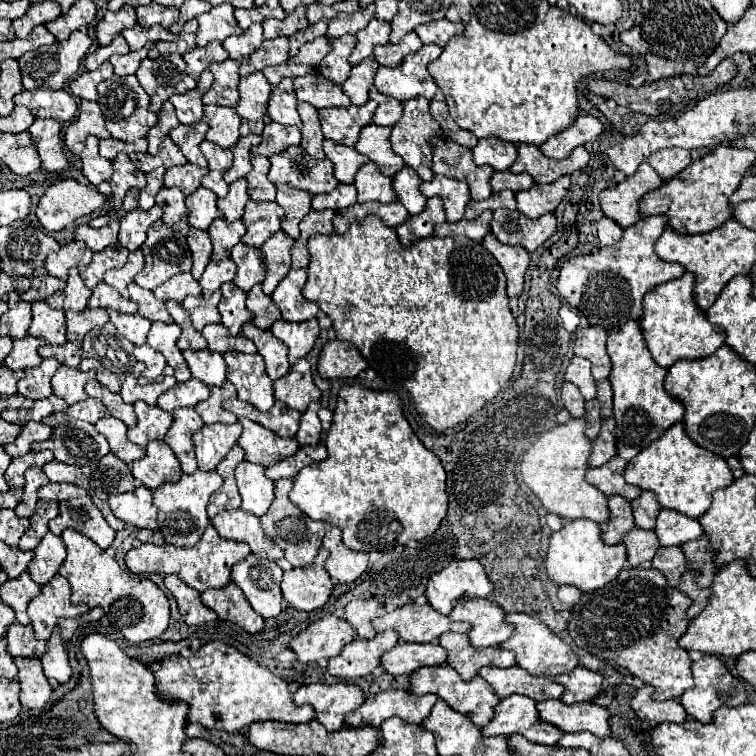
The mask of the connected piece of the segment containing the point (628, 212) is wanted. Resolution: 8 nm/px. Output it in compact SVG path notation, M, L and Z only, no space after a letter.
M642 163L638 171L626 177L622 183L616 183L604 191L600 191L600 207L606 217L616 221L620 227L630 227L638 223L638 201L652 189L658 189L662 179L648 165Z

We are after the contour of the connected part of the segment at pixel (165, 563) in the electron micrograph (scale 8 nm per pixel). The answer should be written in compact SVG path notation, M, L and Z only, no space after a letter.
M210 525L206 529L206 533L202 535L200 543L196 543L196 547L190 549L180 549L180 547L172 547L168 543L164 545L140 545L140 547L132 547L126 557L124 557L124 565L128 567L130 573L136 575L150 575L150 573L162 573L162 575L176 575L180 579L184 579L184 583L188 583L188 587L196 589L196 591L206 591L206 589L218 589L230 583L230 571L232 565L236 565L238 561L242 561L244 557L248 557L248 545L244 543L232 543L226 541L218 535L218 531Z

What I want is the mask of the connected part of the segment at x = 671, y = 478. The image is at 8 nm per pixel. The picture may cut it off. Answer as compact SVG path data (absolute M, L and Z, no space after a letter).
M680 423L672 425L660 439L656 439L656 443L650 443L644 451L640 451L640 455L626 465L624 479L628 485L656 493L660 507L678 511L690 519L704 515L710 507L712 493L732 485L734 481L726 461L718 455L708 455L702 447L696 447L688 435L680 431Z

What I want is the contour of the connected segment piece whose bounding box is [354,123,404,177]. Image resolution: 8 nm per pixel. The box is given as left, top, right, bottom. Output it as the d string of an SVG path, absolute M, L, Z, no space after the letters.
M374 123L366 125L360 131L360 137L354 147L370 161L374 161L386 177L394 177L404 167L402 157L396 155L390 147L390 129L386 127L378 127Z

